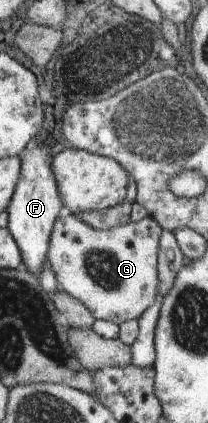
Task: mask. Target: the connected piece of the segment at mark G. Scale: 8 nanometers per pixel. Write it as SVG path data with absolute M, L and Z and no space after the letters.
M66 212L56 220L51 235L51 247L47 255L48 267L65 292L70 293L86 305L95 319L108 320L122 325L124 321L140 319L154 305L162 291L160 287L159 253L164 230L152 217L128 225L99 230L82 223L73 213Z

